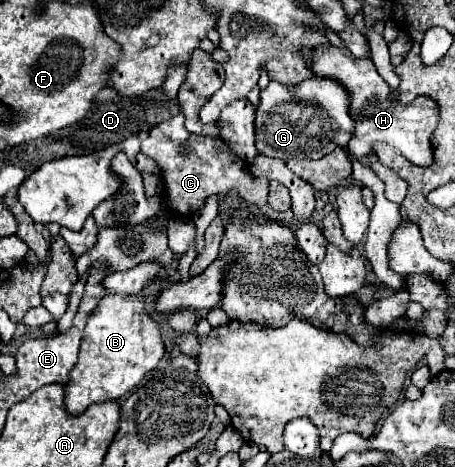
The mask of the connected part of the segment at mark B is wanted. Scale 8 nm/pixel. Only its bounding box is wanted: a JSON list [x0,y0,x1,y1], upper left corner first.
[65,296,163,416]

